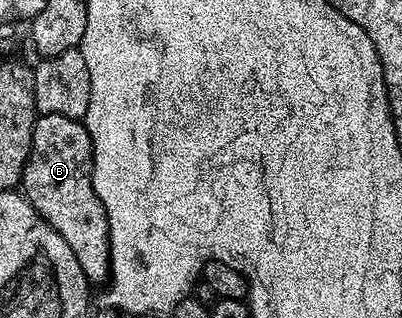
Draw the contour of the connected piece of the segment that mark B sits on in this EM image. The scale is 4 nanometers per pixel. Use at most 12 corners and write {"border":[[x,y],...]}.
{"border":[[36,118],[22,194],[92,284],[111,230],[80,120]]}

